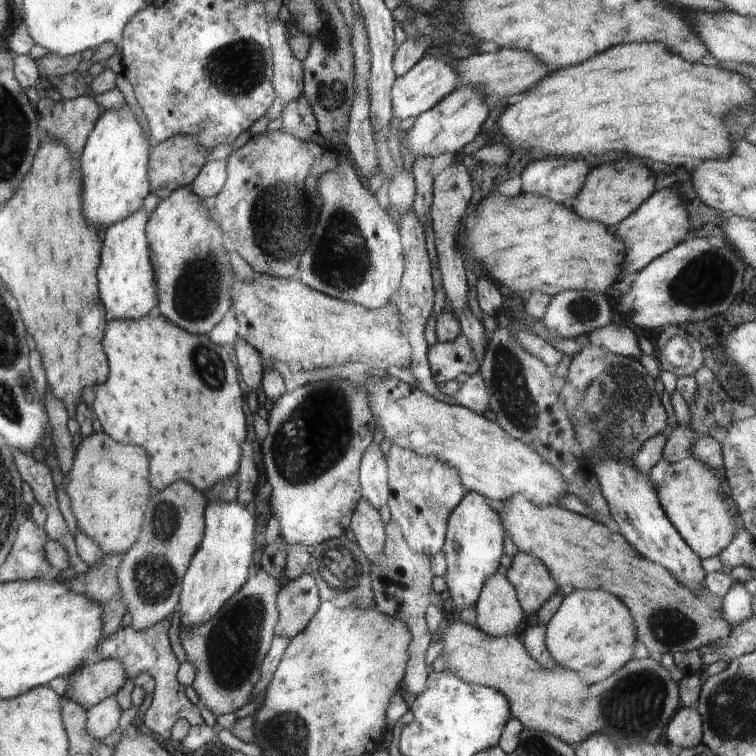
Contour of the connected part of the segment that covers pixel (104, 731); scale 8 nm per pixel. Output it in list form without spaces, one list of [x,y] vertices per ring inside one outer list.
[[[116,696],[108,697],[88,711],[88,728],[93,737],[104,740],[110,734],[114,734],[116,730],[120,730],[120,720],[122,720],[124,712]]]

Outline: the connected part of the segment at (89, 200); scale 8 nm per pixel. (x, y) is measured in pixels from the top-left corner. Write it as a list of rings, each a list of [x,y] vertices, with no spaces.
[[[122,107],[119,110],[107,110],[102,118],[98,121],[94,132],[90,135],[88,144],[84,149],[84,154],[81,156],[84,184],[86,196],[86,216],[92,224],[96,226],[106,226],[107,230],[115,226],[116,223],[123,222],[124,219],[131,218],[135,215],[146,202],[146,198],[153,192],[151,183],[151,156],[157,142],[154,137],[148,138],[144,126],[140,124],[138,116],[134,110],[127,107]]]

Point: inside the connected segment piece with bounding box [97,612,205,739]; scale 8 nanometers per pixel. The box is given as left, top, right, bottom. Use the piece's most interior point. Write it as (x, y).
(150, 651)

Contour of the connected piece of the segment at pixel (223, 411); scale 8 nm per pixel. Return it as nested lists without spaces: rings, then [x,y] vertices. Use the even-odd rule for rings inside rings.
[[[158,311],[146,315],[142,319],[124,319],[112,322],[110,330],[108,330],[108,340],[104,340],[104,346],[108,348],[108,356],[112,360],[112,376],[110,376],[108,384],[104,384],[104,386],[100,384],[100,388],[98,388],[98,400],[94,406],[96,414],[100,416],[104,430],[112,438],[116,438],[118,442],[138,444],[138,446],[148,448],[148,452],[152,456],[152,482],[154,482],[154,486],[158,486],[160,490],[166,490],[168,486],[172,486],[178,480],[190,480],[200,490],[210,493],[216,482],[220,483],[220,480],[226,480],[228,476],[232,476],[236,472],[238,462],[240,462],[240,444],[238,442],[242,442],[246,436],[246,420],[244,420],[244,412],[242,412],[244,398],[242,398],[242,390],[238,386],[238,372],[222,346],[210,342],[208,336],[196,336],[192,332],[182,330],[180,326],[172,324],[168,318],[158,316]]]

